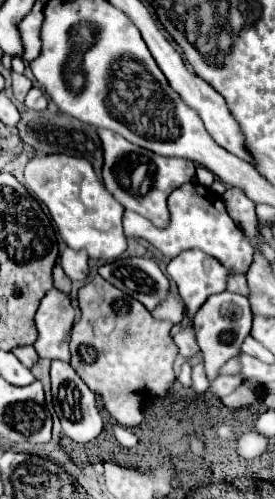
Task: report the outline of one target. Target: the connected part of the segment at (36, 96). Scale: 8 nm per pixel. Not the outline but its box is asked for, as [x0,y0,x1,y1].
[25,87,47,111]

